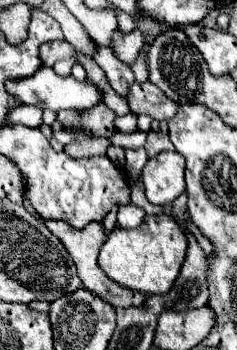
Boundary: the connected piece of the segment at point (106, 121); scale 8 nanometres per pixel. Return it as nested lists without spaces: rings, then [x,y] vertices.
[[[98,102],[88,110],[60,110],[56,118],[68,132],[76,134],[76,140],[64,146],[64,152],[74,158],[106,154],[112,146],[110,136],[118,132],[114,126],[116,114],[104,102]]]

